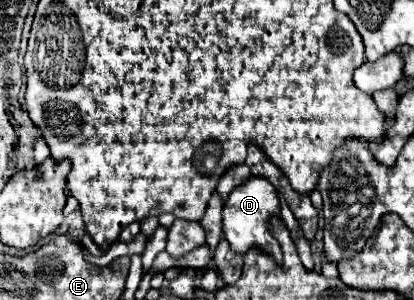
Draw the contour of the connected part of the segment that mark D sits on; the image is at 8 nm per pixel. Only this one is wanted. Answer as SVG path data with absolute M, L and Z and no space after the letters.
M249 176L243 184L233 188L229 198L223 204L223 222L221 222L223 234L227 242L231 244L233 252L245 254L249 248L259 246L271 256L275 256L277 262L281 262L279 244L273 240L269 232L269 218L273 214L279 214L279 194L273 188L273 184L269 184L269 180L265 180L263 176Z

